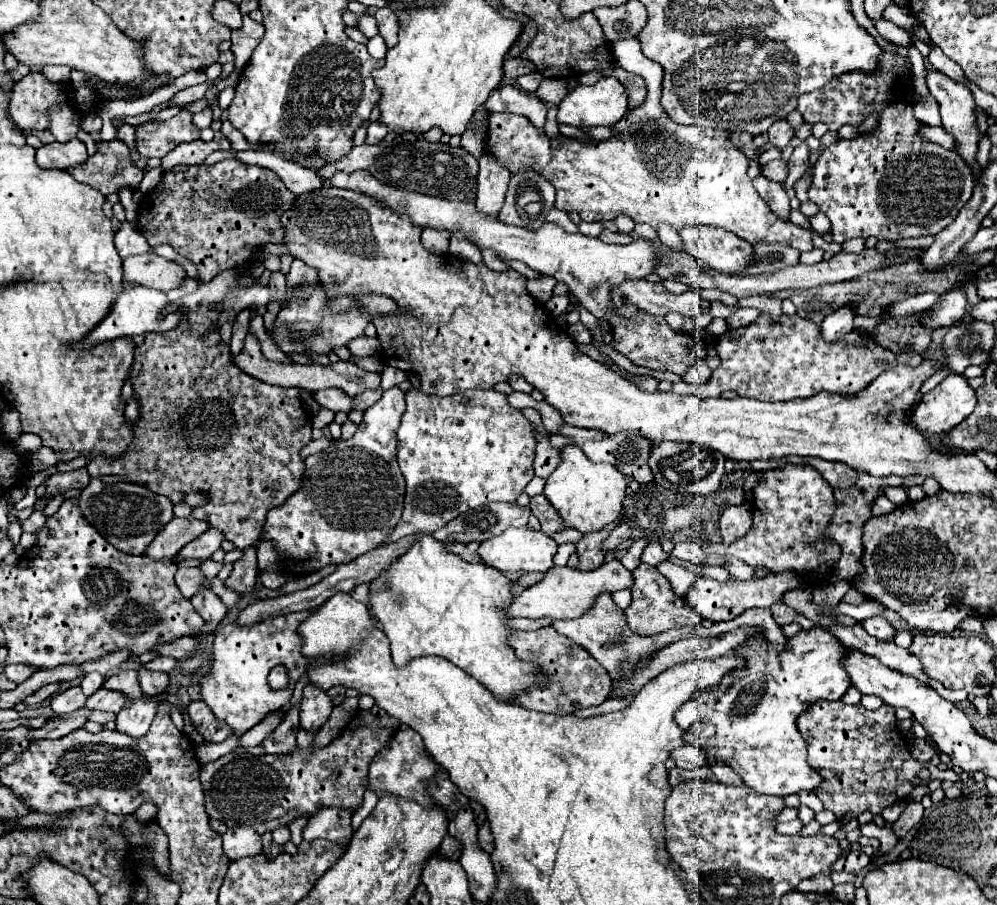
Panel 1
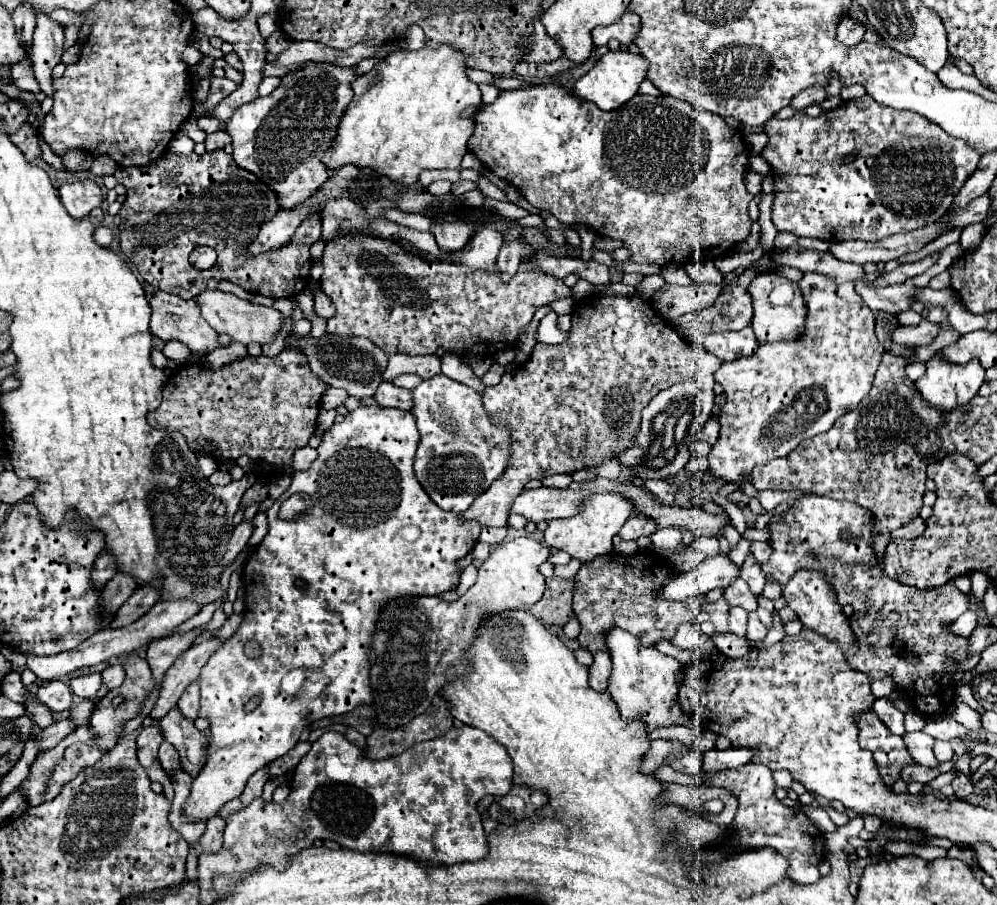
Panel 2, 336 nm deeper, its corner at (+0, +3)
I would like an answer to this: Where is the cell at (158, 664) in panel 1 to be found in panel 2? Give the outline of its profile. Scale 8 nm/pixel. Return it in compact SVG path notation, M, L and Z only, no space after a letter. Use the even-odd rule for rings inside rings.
M121 664L107 666L101 676L103 676L103 684L105 684L109 690L113 690L113 688L119 688L119 686L123 684L123 680L125 680L125 668L123 668Z

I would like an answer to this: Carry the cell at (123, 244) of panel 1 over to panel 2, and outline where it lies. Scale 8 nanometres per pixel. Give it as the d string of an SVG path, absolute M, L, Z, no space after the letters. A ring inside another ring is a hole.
M99 226L95 230L95 242L101 242L103 246L109 246L113 242L113 238L115 238L115 232L111 228L107 228L107 226Z

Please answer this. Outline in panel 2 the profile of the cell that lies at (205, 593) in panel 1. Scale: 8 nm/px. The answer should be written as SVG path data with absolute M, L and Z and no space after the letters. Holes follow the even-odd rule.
M199 678L193 680L185 692L181 694L179 702L177 702L179 710L183 716L187 716L189 720L195 720L197 718L197 710L199 710Z

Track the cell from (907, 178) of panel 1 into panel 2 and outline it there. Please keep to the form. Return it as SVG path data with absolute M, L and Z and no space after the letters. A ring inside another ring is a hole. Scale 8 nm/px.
M871 96L843 102L835 110L821 112L819 118L807 114L795 114L787 120L771 118L771 122L765 122L765 132L769 144L761 156L769 162L775 178L773 224L779 232L787 230L797 236L811 236L827 242L879 242L891 234L919 230L939 220L963 182L975 172L981 158L977 150L951 138L927 118L915 112L881 106ZM847 156L853 160L843 164Z

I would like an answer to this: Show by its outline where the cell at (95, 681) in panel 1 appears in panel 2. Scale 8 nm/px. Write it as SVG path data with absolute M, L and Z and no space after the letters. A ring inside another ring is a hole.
M85 674L85 676L77 676L77 678L71 678L69 682L71 690L81 696L81 698L93 698L95 692L99 690L101 686L101 674Z

